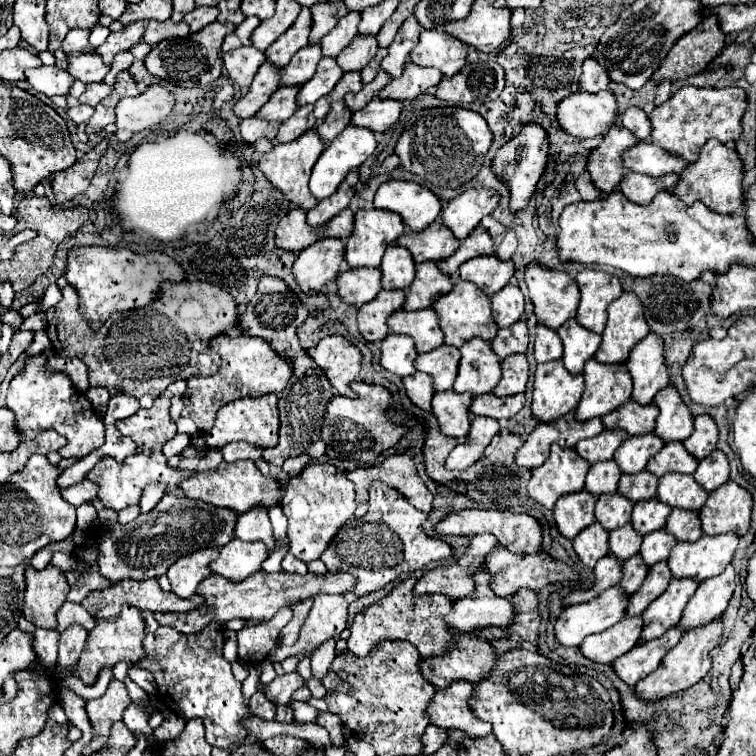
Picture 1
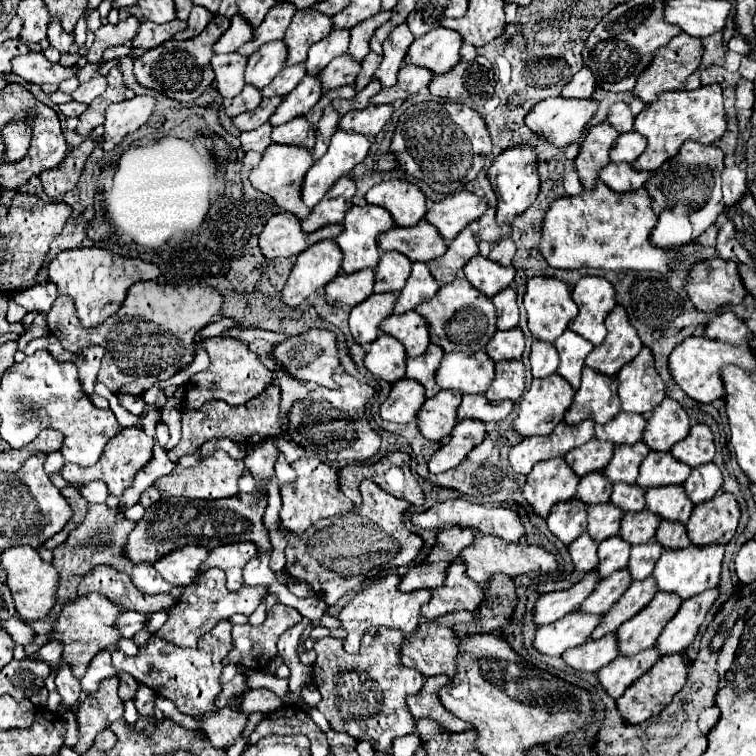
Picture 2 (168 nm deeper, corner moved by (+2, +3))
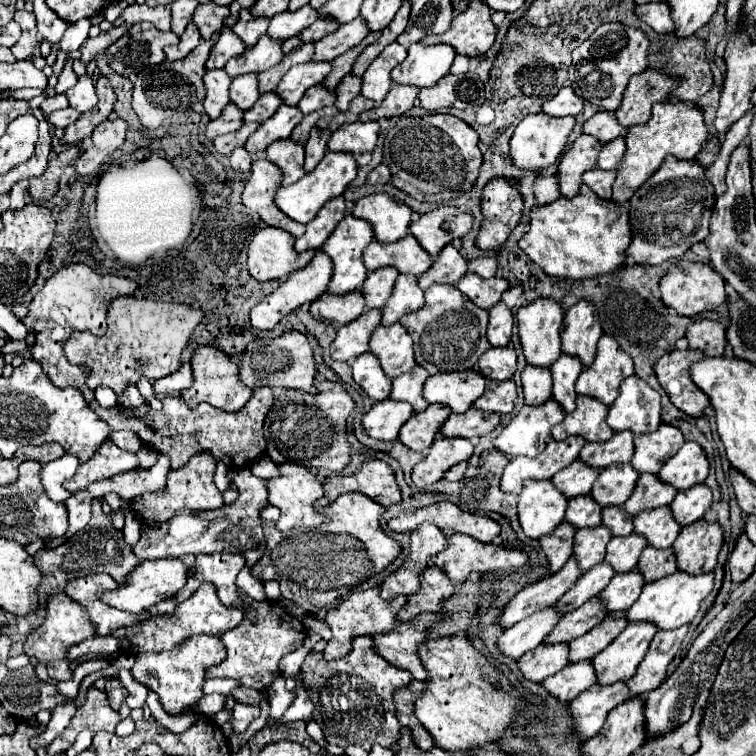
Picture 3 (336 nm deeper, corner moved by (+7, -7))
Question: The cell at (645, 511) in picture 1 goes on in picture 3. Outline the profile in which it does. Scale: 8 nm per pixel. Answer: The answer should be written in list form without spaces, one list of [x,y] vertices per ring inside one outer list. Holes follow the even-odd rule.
[[[639,534],[613,536],[607,546],[605,562],[615,568],[615,572],[629,572],[637,566],[637,560],[647,546],[647,540]]]

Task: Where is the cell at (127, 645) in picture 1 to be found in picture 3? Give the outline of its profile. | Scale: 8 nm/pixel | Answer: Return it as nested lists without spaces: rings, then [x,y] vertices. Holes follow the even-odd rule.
[[[57,594],[53,596],[53,600],[49,600],[47,604],[47,618],[45,622],[35,628],[31,632],[31,636],[27,638],[25,642],[25,654],[27,656],[35,656],[41,664],[47,666],[47,674],[53,678],[53,680],[71,680],[73,676],[73,670],[71,670],[71,662],[67,658],[67,652],[71,646],[87,640],[87,638],[93,638],[97,634],[97,628],[95,624],[89,622],[89,614],[87,610],[73,602],[69,596],[65,594]]]

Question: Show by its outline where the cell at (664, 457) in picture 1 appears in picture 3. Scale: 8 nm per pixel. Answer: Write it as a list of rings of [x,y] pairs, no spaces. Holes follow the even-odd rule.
[[[641,474],[637,480],[637,486],[629,500],[623,504],[623,508],[629,514],[637,514],[647,508],[657,508],[657,506],[667,506],[673,502],[673,496],[677,494],[677,488],[671,484],[665,484],[659,480],[655,474]]]

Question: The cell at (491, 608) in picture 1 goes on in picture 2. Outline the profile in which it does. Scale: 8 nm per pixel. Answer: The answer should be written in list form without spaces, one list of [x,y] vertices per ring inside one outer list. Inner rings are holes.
[[[456,560],[452,562],[448,568],[446,568],[446,582],[444,586],[440,586],[438,590],[432,590],[432,598],[426,606],[422,606],[422,616],[432,620],[432,618],[438,618],[438,616],[444,616],[448,612],[454,612],[454,610],[470,610],[470,612],[476,612],[480,602],[484,598],[484,588],[478,586],[474,580],[470,580],[466,576],[466,566]]]

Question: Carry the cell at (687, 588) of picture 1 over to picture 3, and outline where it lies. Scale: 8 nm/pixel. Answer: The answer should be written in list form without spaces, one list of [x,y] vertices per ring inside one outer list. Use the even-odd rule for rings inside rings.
[[[629,622],[629,626],[593,658],[597,684],[629,680],[635,674],[639,662],[645,658],[655,632],[659,632],[657,624]]]

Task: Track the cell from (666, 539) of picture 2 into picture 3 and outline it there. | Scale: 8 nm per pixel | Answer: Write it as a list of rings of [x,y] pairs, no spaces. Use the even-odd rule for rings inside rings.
[[[647,546],[637,562],[637,570],[645,576],[645,582],[649,580],[659,580],[663,576],[669,576],[677,570],[677,560],[675,560],[675,552],[673,548],[653,548]]]

